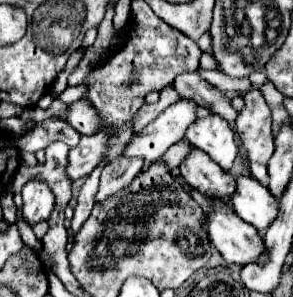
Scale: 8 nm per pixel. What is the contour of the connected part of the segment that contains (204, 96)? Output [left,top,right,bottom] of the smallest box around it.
[173,72,237,128]

